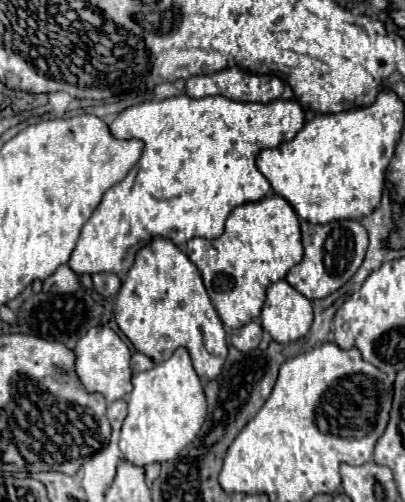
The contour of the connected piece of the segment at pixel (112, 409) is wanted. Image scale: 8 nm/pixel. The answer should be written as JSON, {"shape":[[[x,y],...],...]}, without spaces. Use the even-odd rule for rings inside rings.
{"shape":[[[123,399],[113,401],[113,403],[109,405],[109,409],[107,409],[107,417],[109,417],[109,421],[111,421],[113,433],[119,433],[119,429],[121,429],[121,425],[123,425],[125,415],[127,415],[127,403],[125,403]]]}

